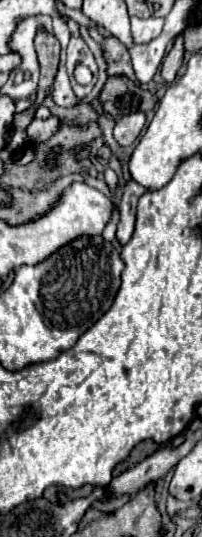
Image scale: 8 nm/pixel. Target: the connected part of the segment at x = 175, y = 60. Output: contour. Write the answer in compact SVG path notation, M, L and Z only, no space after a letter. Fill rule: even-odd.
M181 33L176 37L172 50L170 50L170 54L168 54L168 56L164 58L164 62L162 62L160 74L162 74L162 78L164 78L166 84L172 84L172 82L174 82L176 72L178 72L178 68L182 66L184 52L184 39L183 34Z

